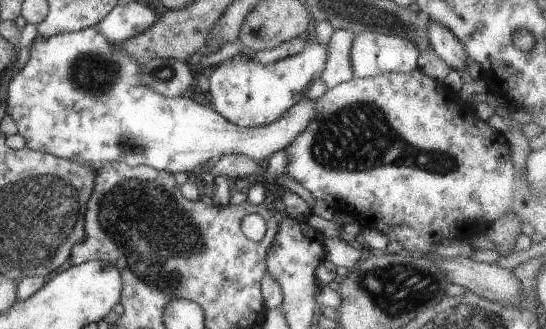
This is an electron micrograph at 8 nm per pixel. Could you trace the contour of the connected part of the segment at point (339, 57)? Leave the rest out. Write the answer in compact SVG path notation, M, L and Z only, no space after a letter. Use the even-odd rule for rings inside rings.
M344 29L333 30L327 42L326 64L320 74L320 79L328 89L353 77L349 56L354 37L353 32Z

